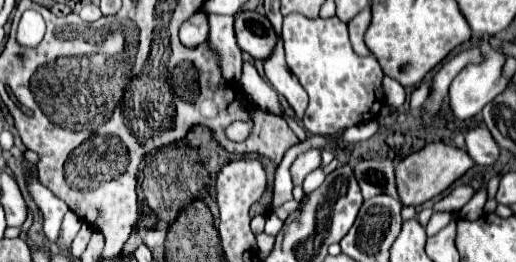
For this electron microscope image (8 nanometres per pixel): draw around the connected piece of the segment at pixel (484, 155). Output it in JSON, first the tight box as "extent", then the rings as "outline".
{"extent":[465,127,499,165],"outline":[[[485,127],[469,129],[465,135],[465,149],[477,165],[493,165],[499,159],[499,145]]]}

